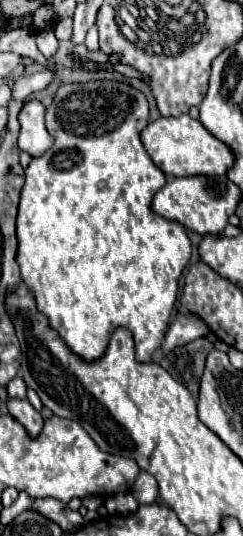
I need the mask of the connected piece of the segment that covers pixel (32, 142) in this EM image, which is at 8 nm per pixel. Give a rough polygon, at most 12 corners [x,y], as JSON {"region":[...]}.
{"region":[[28,99],[18,113],[18,147],[36,157],[52,147],[44,105]]}

